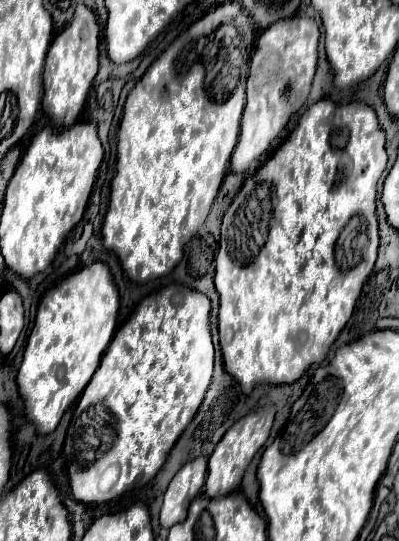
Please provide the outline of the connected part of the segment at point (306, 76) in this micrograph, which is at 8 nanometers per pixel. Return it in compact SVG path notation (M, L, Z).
M301 16L279 20L257 38L247 78L247 104L241 120L241 134L231 156L233 172L245 172L259 160L269 150L271 142L285 130L291 116L305 104L317 68L317 44L319 28L315 20Z

